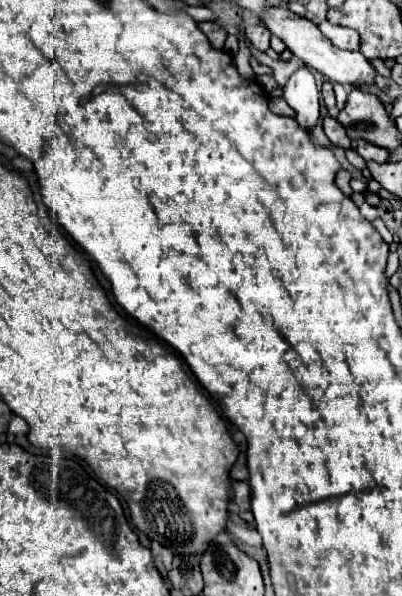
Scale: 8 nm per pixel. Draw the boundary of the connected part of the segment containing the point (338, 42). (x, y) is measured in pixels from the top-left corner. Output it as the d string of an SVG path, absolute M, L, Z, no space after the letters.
M327 20L319 24L319 30L337 48L341 48L341 50L359 50L359 34L355 30L343 28L343 26L335 26L335 24L327 22Z

